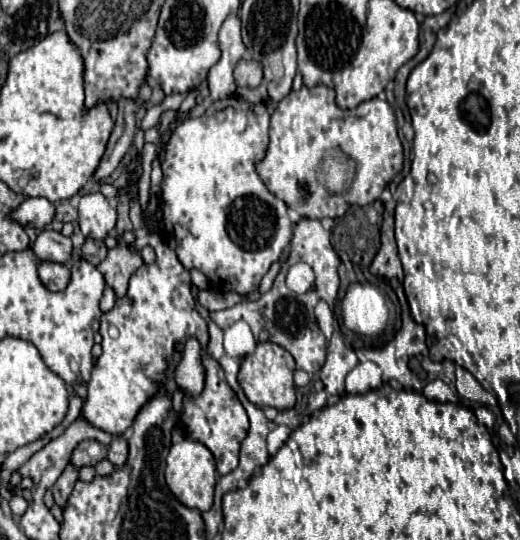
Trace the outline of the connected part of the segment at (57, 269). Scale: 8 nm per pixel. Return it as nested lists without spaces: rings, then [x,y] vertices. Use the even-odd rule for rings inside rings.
[[[42,262],[38,266],[38,276],[42,284],[52,292],[64,290],[70,282],[70,270],[64,264],[56,264],[56,262]]]

